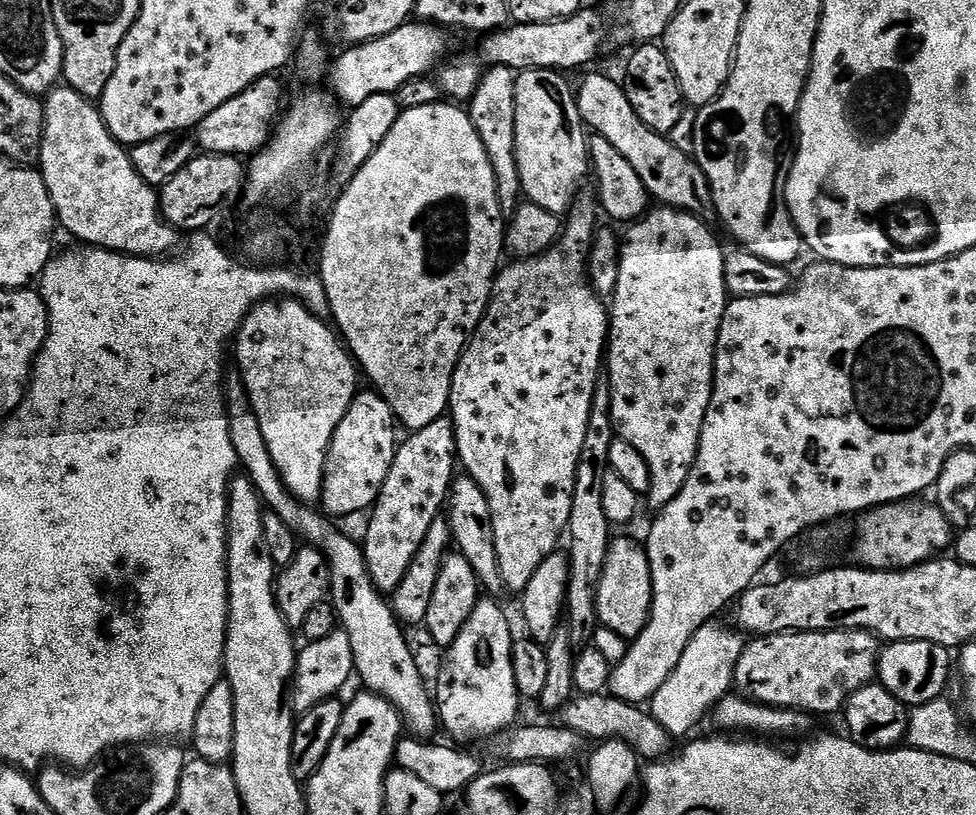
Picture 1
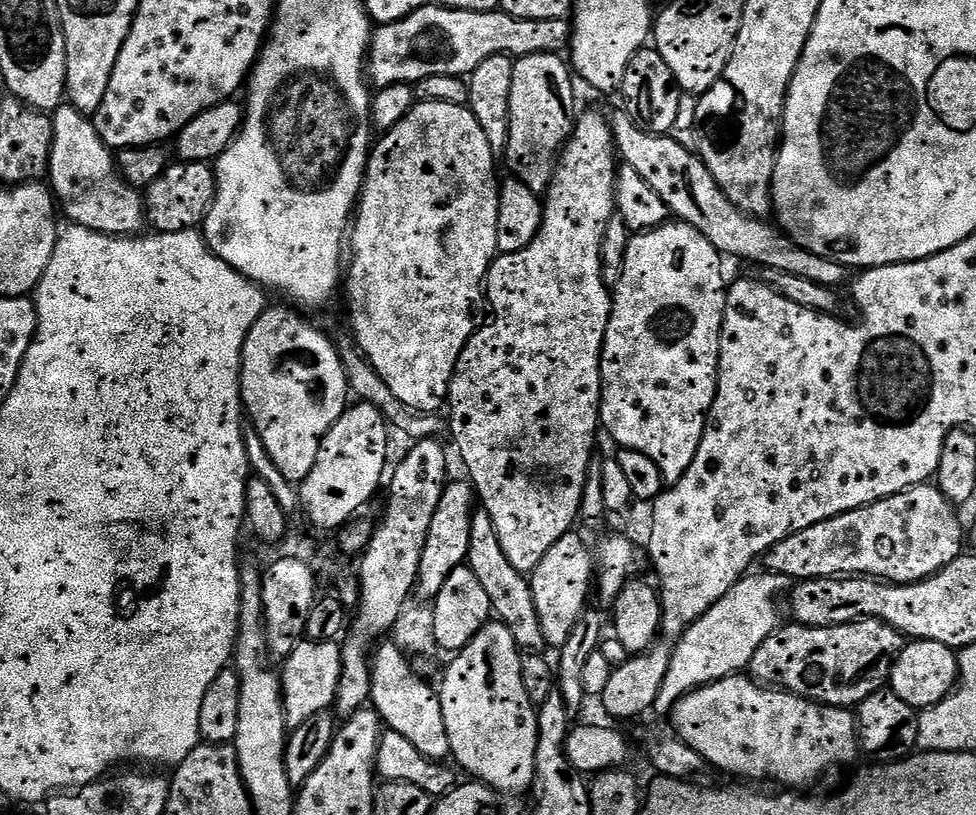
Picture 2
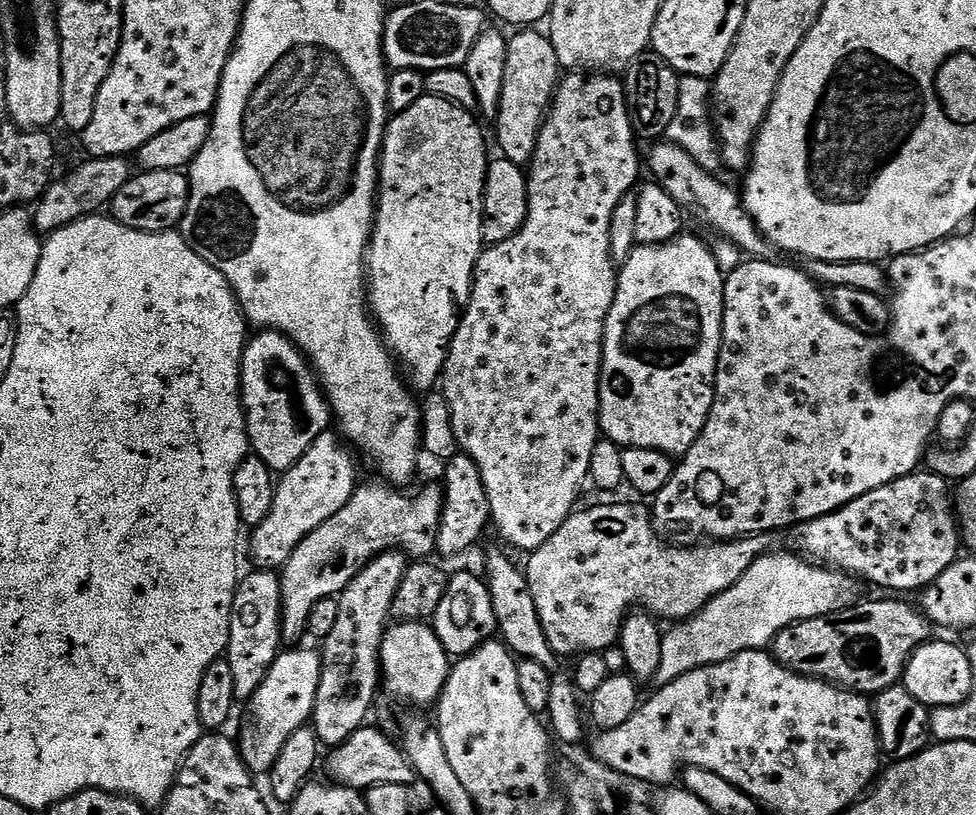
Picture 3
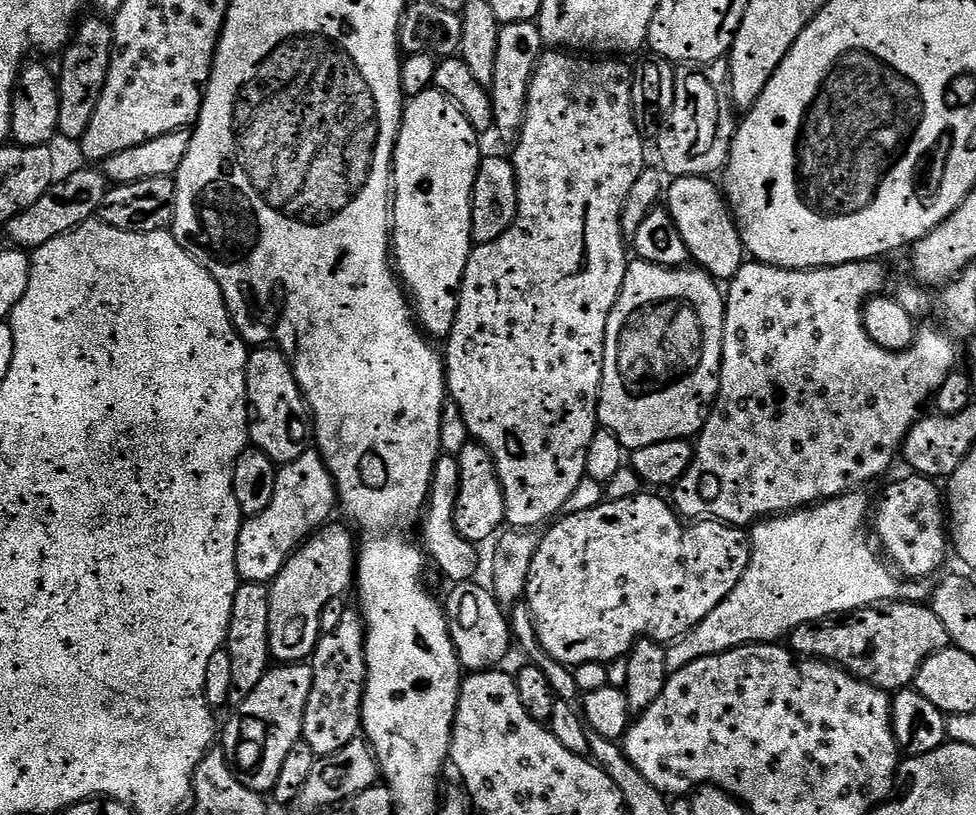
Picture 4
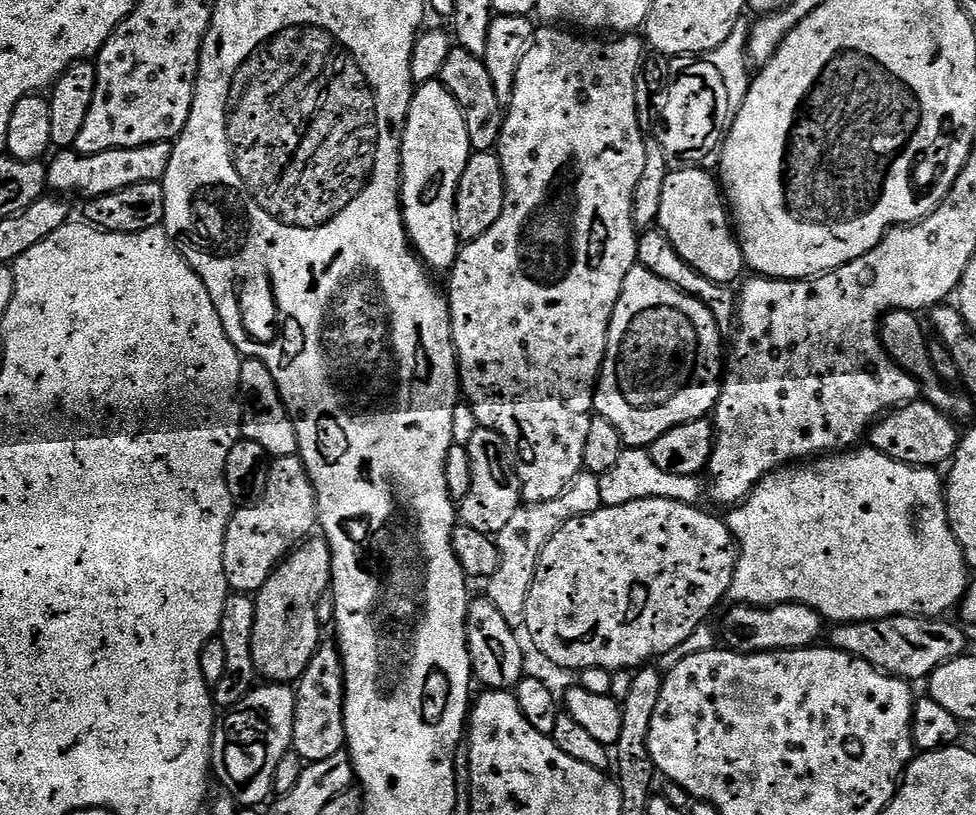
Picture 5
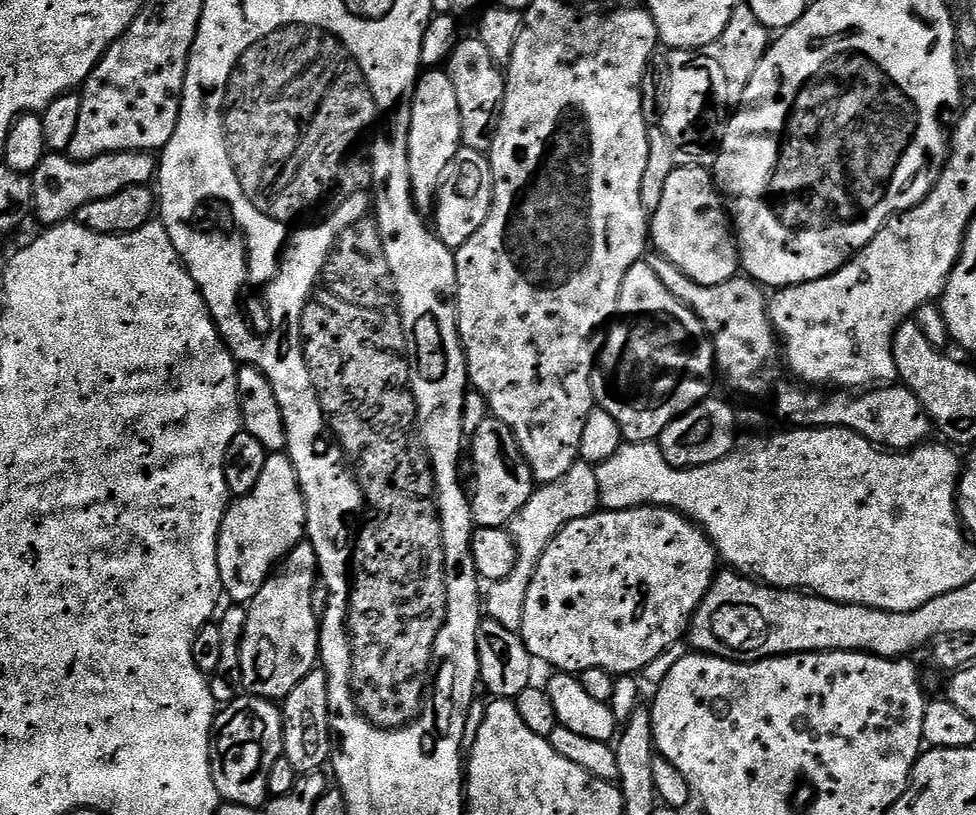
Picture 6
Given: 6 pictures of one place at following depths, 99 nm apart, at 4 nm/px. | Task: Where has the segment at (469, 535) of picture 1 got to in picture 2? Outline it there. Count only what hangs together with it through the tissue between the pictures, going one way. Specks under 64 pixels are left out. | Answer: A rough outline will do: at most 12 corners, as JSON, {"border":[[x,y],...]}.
{"border":[[473,511],[466,566],[521,650],[545,647],[529,577]]}

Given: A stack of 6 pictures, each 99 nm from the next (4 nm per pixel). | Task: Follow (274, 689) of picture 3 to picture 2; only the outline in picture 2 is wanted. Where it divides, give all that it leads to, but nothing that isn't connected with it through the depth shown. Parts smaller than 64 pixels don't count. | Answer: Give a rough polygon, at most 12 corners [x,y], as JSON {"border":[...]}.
{"border":[[305,639],[283,661],[289,729],[336,703],[340,644]]}

